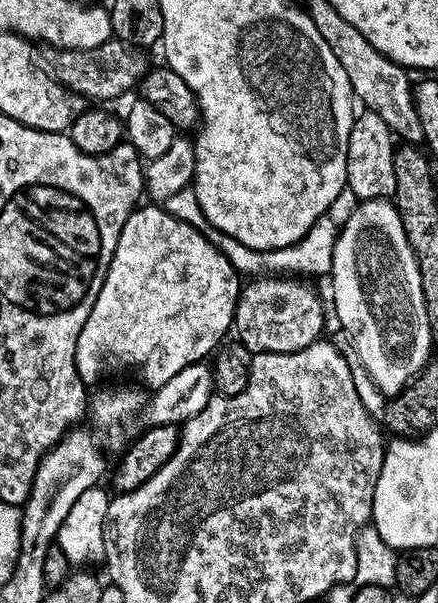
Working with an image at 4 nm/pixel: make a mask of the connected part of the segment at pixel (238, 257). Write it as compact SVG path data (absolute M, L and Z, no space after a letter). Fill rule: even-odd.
M192 189L175 193L170 199L164 200L163 206L176 219L182 219L190 223L197 231L205 234L207 241L211 241L211 245L215 245L219 249L219 253L223 253L228 257L231 265L242 276L257 277L262 273L292 273L297 277L309 277L305 275L328 276L333 270L333 254L335 253L335 241L337 240L339 225L328 217L322 217L319 221L315 221L315 225L311 225L311 229L307 234L291 245L280 247L274 251L257 251L253 247L235 241L235 237L212 227L207 221L203 209L199 209L197 198Z

